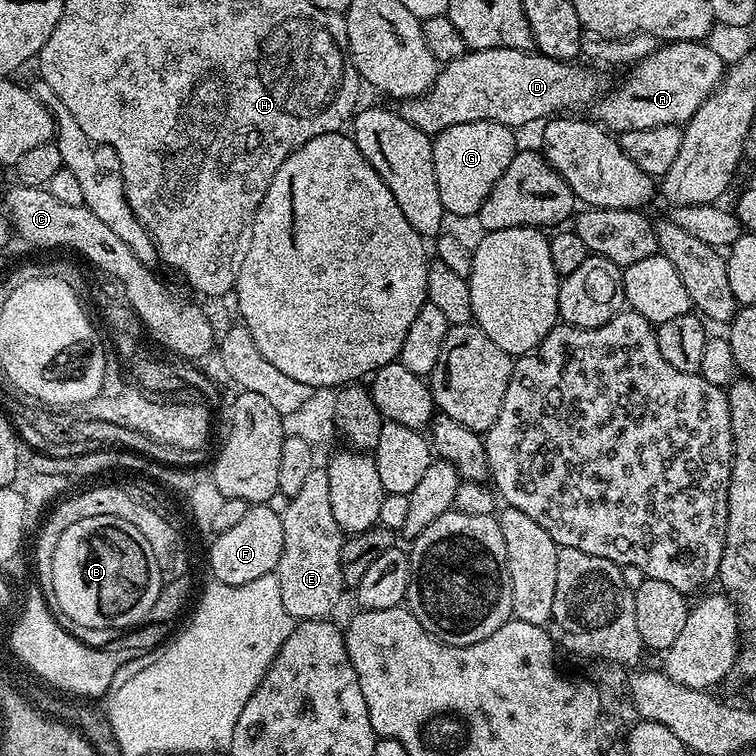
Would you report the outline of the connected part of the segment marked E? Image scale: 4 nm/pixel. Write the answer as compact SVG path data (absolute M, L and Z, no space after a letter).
M312 467L306 483L282 508L282 558L275 574L282 590L282 606L293 621L331 617L340 595L346 592L342 574L342 548L346 533L340 529L330 507L330 478L327 468Z

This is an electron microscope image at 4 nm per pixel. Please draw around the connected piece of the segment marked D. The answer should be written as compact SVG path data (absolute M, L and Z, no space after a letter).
M478 48L465 51L464 55L443 65L437 71L436 81L422 96L401 103L398 111L410 126L418 126L418 130L435 134L450 126L458 126L462 122L475 120L493 120L502 126L520 130L523 124L532 124L535 120L547 121L555 117L563 108L580 108L583 104L591 105L601 95L600 76L595 67L585 66L580 62L555 60L549 56L541 56L535 50L523 52L513 48Z

